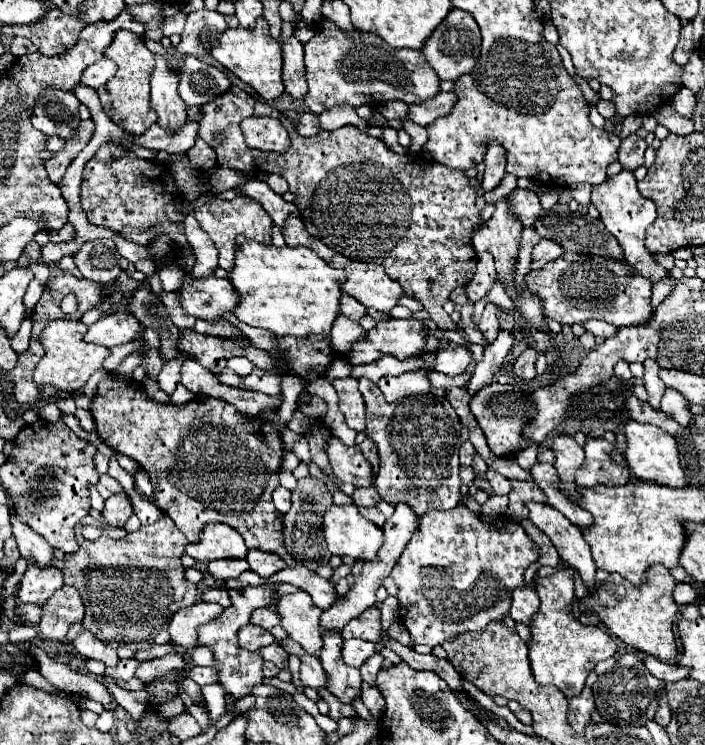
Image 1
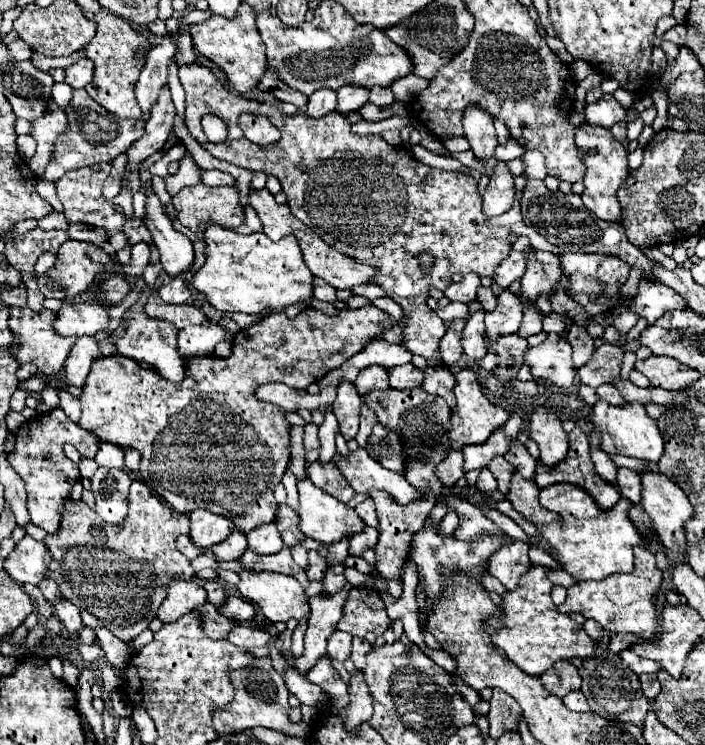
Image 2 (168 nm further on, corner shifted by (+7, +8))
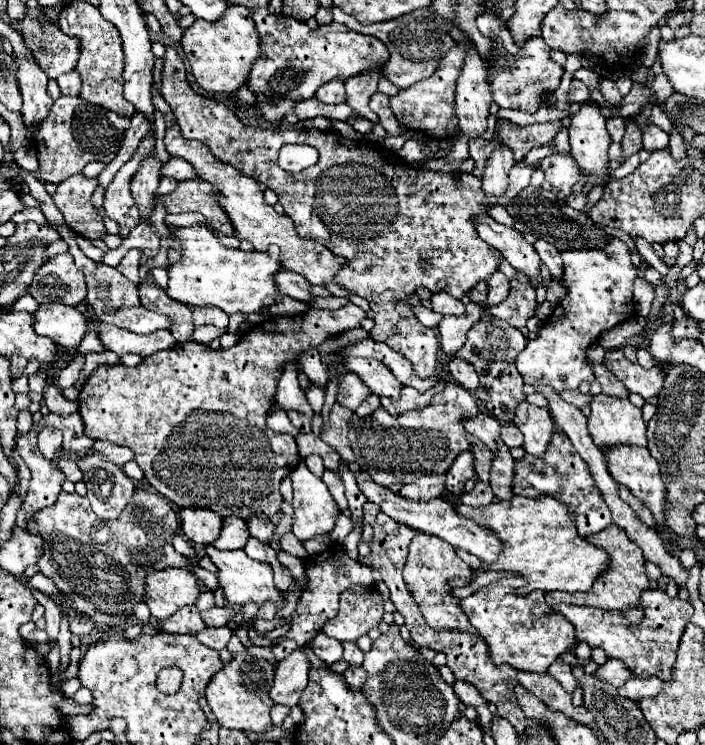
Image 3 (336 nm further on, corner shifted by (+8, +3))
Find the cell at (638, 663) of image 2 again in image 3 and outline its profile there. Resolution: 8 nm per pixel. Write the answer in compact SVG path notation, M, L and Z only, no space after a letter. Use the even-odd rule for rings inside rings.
M608 659L608 661L596 671L596 677L606 679L606 681L610 681L610 683L616 685L616 687L622 687L622 685L624 685L628 679L632 679L634 675L632 675L632 669L624 667L624 661L620 661L620 659Z

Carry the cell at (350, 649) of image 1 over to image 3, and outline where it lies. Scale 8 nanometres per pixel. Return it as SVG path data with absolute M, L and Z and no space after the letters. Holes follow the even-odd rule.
M322 631L310 641L310 645L312 645L312 651L322 659L322 661L326 661L328 665L332 665L332 663L336 663L336 661L340 661L342 659L342 643L340 641L336 641L336 639L330 639L328 635L324 635Z

